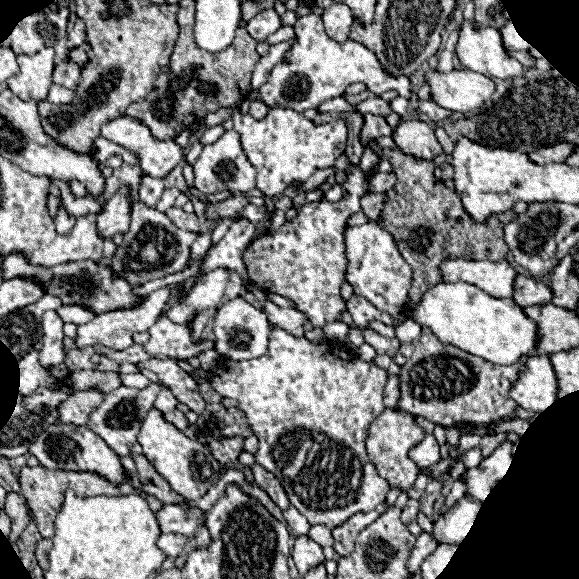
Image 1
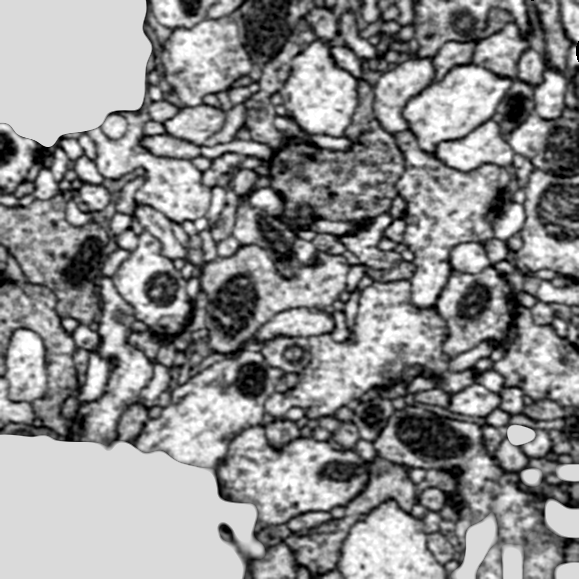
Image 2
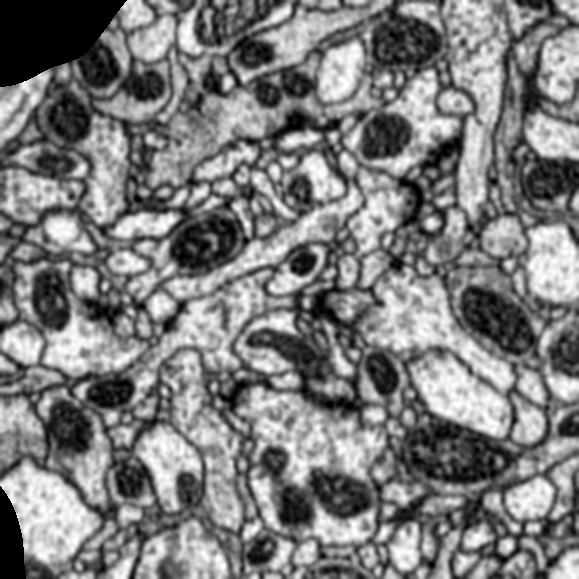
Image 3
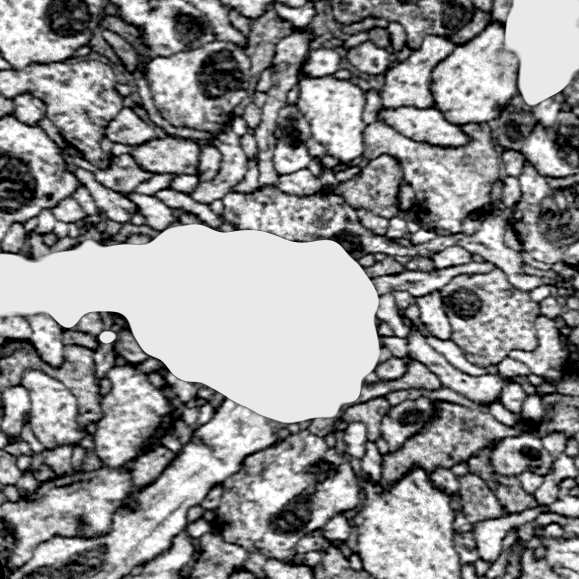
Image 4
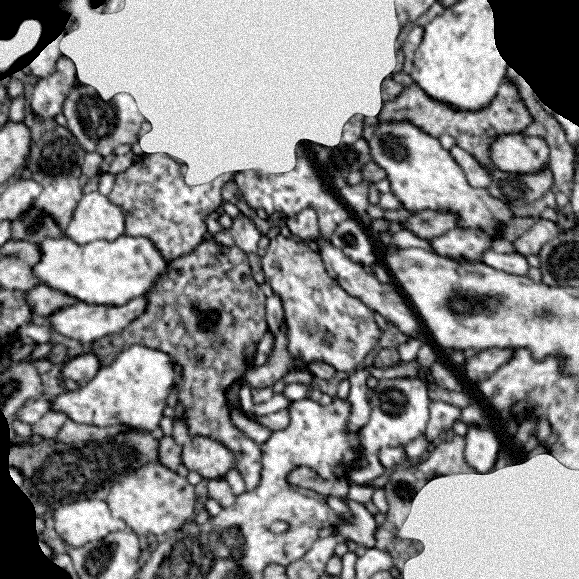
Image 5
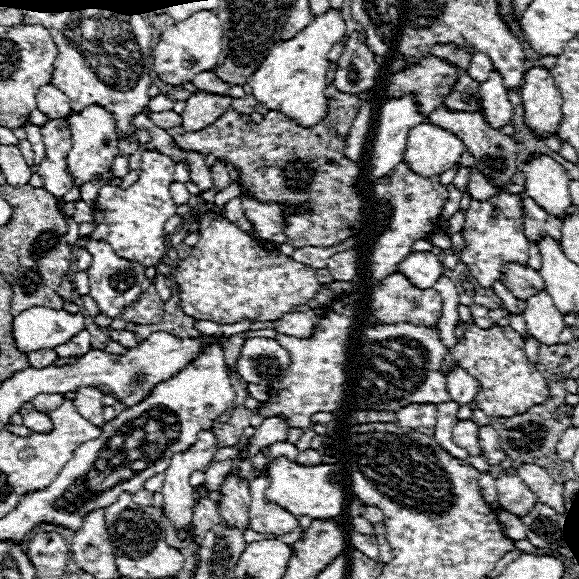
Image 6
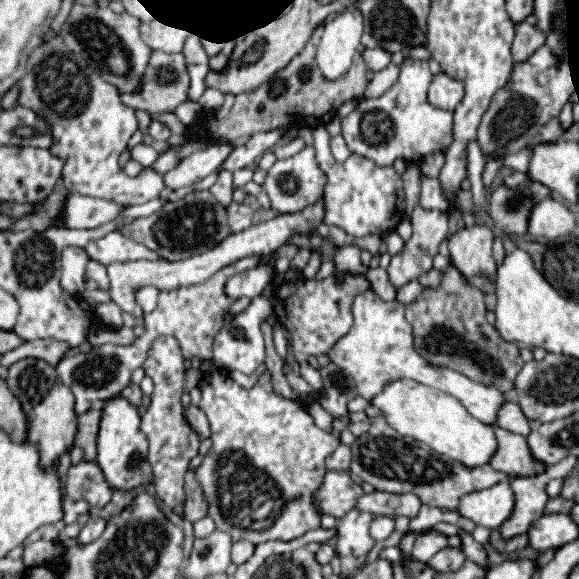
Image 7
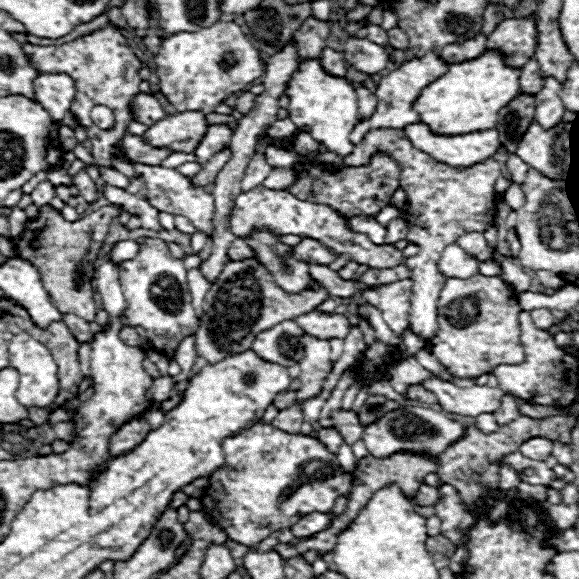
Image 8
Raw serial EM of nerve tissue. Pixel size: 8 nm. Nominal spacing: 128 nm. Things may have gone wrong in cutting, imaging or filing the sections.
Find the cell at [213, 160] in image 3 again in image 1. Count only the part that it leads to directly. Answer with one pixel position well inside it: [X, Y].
[114, 219]

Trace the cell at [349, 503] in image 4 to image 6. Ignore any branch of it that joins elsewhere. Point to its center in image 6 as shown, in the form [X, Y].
[323, 492]

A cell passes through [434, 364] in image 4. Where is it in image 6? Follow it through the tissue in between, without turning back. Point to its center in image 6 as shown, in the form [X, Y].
[416, 415]

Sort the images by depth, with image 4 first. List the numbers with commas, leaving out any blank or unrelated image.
4, 8, 2, 5, 6, 1, 7, 3

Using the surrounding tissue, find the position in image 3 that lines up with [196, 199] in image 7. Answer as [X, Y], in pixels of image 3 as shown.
[215, 208]

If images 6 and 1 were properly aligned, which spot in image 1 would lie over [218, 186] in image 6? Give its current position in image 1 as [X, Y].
[359, 194]

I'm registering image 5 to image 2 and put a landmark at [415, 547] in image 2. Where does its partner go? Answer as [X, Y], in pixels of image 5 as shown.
[431, 63]

